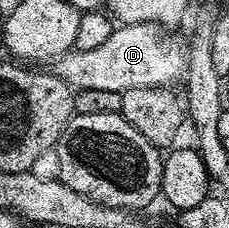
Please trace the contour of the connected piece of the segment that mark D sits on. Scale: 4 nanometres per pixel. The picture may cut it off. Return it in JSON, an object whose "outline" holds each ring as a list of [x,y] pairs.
{"outline":[[[122,24],[101,46],[92,50],[73,50],[53,61],[52,71],[74,90],[112,90],[127,92],[140,86],[170,88],[186,75],[187,49],[166,40],[156,24]]]}

